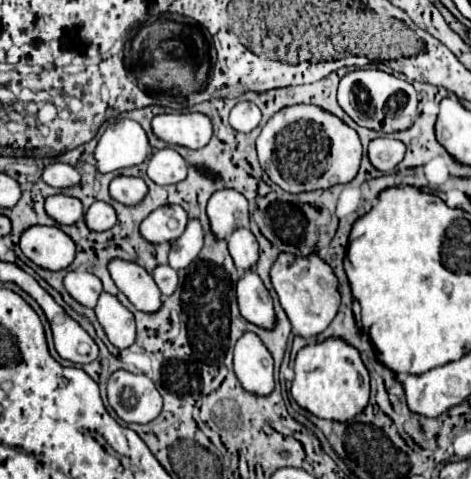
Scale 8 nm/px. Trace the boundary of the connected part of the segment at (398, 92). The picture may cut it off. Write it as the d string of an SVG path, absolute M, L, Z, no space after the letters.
M357 69L347 73L339 83L337 101L357 125L387 135L409 129L417 119L417 91L413 85L379 69Z

